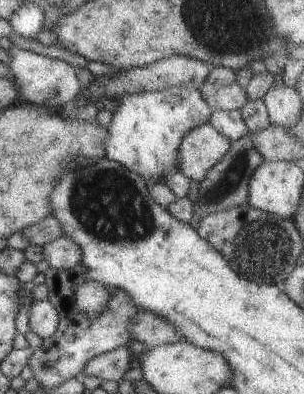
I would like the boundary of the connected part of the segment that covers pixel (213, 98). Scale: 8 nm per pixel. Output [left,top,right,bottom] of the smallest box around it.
[199,81,249,111]

